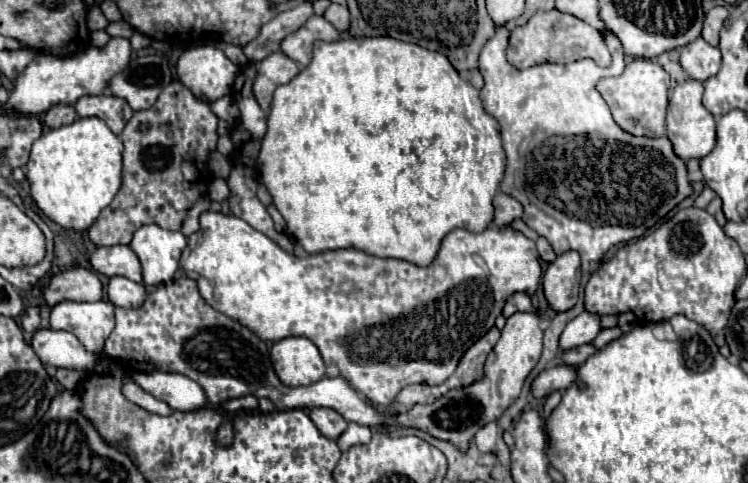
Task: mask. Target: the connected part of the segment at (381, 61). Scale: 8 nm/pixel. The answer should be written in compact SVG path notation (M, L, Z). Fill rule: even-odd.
M347 34L336 42L316 42L310 66L306 66L288 84L276 88L272 110L268 116L268 132L262 140L256 164L260 180L274 198L274 206L286 220L288 234L308 254L318 254L338 248L356 248L368 256L398 258L412 262L416 266L428 266L436 258L440 242L450 230L466 228L470 232L482 232L494 220L492 200L504 176L506 154L502 148L498 122L484 112L478 90L454 70L454 66L444 54L420 48L418 44L392 40L390 36L355 38Z

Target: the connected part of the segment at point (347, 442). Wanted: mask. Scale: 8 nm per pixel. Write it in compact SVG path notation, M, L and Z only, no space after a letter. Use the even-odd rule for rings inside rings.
M350 422L348 428L342 432L342 436L338 438L338 446L342 452L346 452L352 444L368 444L368 440L370 440L370 430L366 426Z

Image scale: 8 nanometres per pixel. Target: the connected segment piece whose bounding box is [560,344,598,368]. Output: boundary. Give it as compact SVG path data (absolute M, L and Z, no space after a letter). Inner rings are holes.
M584 344L584 346L578 346L574 350L568 350L568 352L562 352L560 354L560 362L562 364L570 364L570 366L582 366L586 362L588 356L592 356L594 352L598 352L592 344Z

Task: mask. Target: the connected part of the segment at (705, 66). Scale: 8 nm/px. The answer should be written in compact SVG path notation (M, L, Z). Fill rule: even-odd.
M696 38L686 44L680 52L680 64L692 80L708 80L720 70L720 50L704 42L704 38Z

